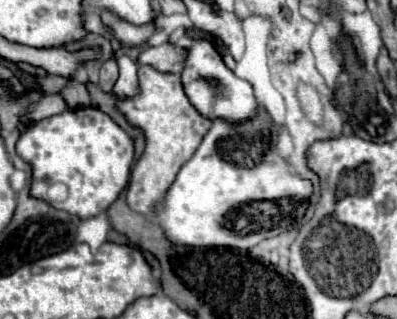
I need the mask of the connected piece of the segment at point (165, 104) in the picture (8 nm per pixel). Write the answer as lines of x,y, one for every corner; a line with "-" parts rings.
139,66
139,92
131,98
115,98
117,110
127,118
127,122
145,134
145,150
131,170
131,180
127,188
127,204
139,214
153,216
153,204
159,204
173,184
179,168
193,156
203,136
211,128
211,120
201,120
197,110
189,104
181,88
179,74
163,74
149,66

